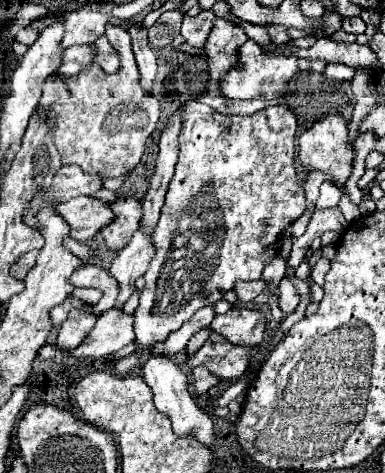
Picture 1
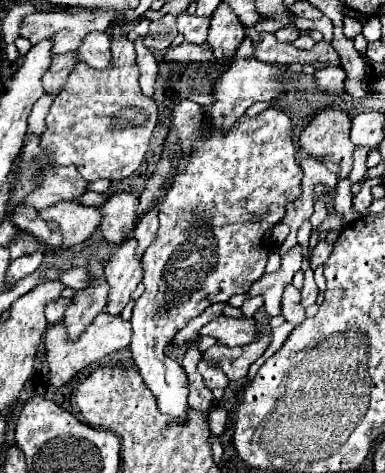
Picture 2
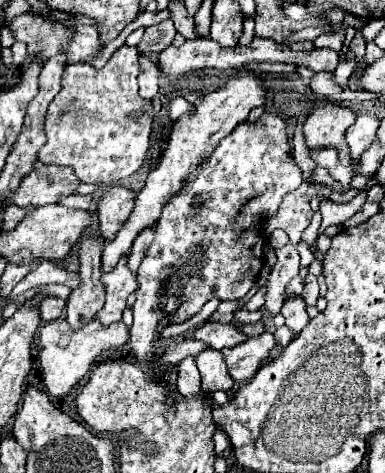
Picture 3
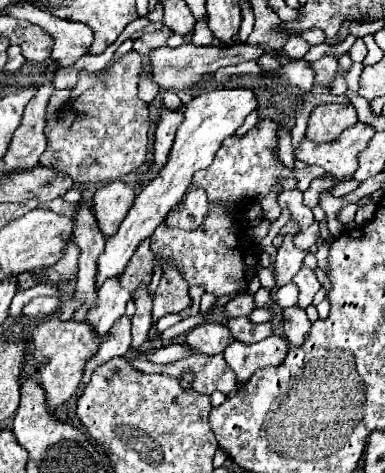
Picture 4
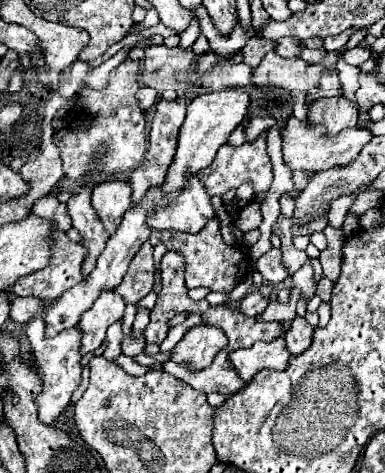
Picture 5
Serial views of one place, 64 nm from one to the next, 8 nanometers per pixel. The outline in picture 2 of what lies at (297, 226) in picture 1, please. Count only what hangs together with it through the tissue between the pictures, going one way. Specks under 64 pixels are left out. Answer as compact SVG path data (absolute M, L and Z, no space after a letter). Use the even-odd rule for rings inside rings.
M310 220L303 222L302 226L298 230L297 242L302 246L302 255L303 260L306 260L309 257L308 245L311 235L311 224Z

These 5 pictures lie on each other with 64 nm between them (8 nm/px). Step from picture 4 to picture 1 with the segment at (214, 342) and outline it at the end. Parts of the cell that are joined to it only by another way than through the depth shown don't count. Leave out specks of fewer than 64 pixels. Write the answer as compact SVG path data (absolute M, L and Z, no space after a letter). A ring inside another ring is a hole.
M236 306L224 316L216 316L210 326L212 332L224 336L230 344L240 346L258 346L262 342L262 334L266 330L266 320L262 312L254 308Z

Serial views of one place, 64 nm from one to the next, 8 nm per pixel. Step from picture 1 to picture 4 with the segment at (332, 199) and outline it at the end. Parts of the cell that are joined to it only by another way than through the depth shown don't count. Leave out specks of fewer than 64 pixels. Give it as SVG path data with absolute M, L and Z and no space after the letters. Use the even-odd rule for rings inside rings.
M314 222L310 228L306 228L304 232L300 232L298 236L294 236L294 244L296 246L304 246L304 250L308 250L312 244L316 244L320 230L318 230L318 222Z

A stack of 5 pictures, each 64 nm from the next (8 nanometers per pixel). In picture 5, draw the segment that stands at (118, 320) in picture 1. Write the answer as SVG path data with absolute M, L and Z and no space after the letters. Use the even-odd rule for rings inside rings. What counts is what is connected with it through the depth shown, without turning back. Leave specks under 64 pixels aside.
M36 316L36 318L30 318L26 322L26 334L28 334L32 350L38 358L38 364L40 364L38 372L42 376L42 392L40 392L40 398L36 396L38 418L44 424L54 424L58 420L58 416L62 414L62 410L68 406L70 396L74 394L74 390L80 384L80 374L82 374L82 368L80 368L80 358L82 358L80 356L80 340L82 340L82 332L74 326L74 328L68 328L68 330L60 332L54 338L46 338L44 336L44 322L42 322L40 316Z

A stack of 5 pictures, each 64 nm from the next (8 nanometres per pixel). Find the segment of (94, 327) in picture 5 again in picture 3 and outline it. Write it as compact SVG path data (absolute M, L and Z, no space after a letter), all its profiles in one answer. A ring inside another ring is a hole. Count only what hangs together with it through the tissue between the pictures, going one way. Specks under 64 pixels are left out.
M122 258L118 266L104 274L104 292L106 292L106 304L104 308L96 314L96 320L100 324L110 326L112 322L118 322L122 318L122 312L126 308L126 298L138 288L136 276L128 270L128 260Z

